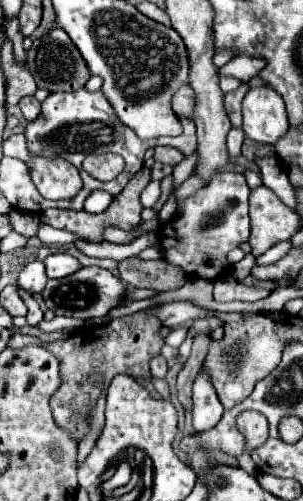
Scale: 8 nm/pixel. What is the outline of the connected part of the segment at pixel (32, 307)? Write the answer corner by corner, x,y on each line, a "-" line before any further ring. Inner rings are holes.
18,287
18,295
22,297
22,301
24,301
26,307
28,307
28,315
26,315
28,325
34,327
38,321
42,321
42,309
40,309
40,305
38,305
38,301
34,299
34,295
26,293
22,287

